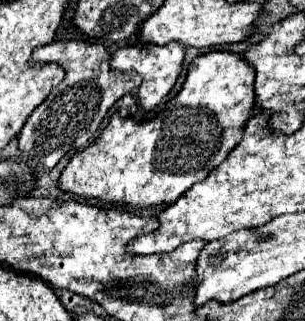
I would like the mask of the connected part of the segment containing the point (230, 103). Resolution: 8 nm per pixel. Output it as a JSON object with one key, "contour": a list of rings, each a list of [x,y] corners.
{"contour":[[[209,51],[197,55],[187,69],[181,91],[171,99],[171,119],[167,113],[161,113],[149,121],[135,121],[115,113],[101,135],[67,163],[59,177],[59,189],[85,199],[129,205],[135,209],[175,203],[191,185],[203,181],[239,143],[241,129],[253,107],[253,77],[253,67],[247,65],[237,53]]]}

